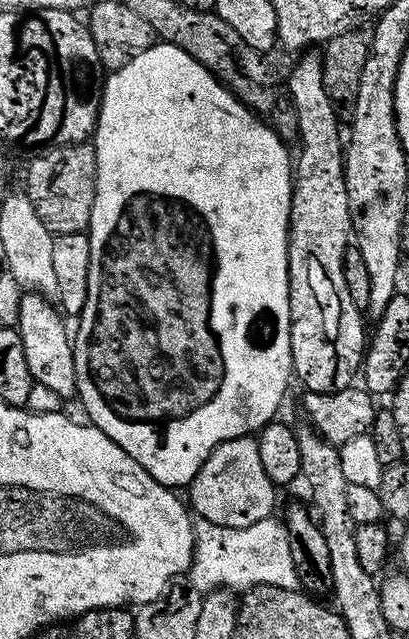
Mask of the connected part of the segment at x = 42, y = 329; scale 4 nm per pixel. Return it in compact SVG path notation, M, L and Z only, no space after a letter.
M31 290L21 295L18 331L22 338L22 346L26 350L26 366L30 366L30 374L35 383L54 390L61 398L67 398L77 395L76 367L70 332L64 329L63 319L65 320L65 317L61 309L49 297L41 296L40 293Z

